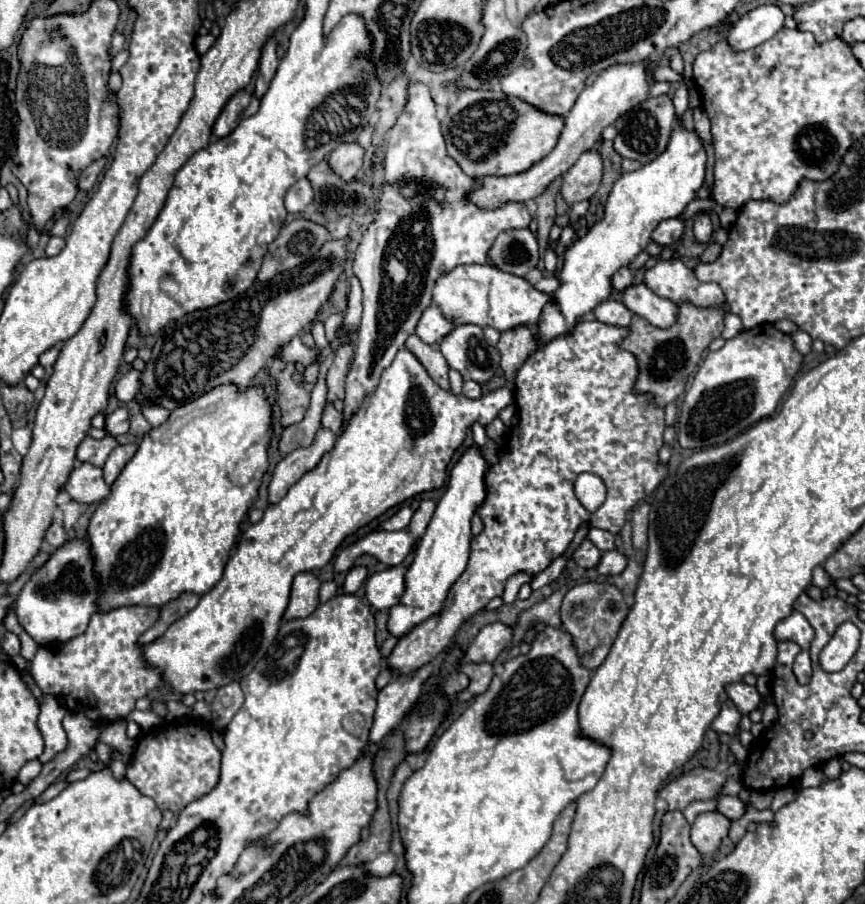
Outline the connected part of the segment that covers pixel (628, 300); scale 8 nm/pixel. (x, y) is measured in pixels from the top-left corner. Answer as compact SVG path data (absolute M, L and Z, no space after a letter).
M643 282L623 290L623 304L633 314L649 320L653 326L671 326L671 322L675 322L677 306L671 300L657 296Z

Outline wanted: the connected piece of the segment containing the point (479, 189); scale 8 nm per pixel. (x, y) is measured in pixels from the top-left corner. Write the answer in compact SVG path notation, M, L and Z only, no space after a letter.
M645 62L617 64L617 66L611 66L611 68L603 70L599 74L599 78L579 94L575 106L565 116L565 126L559 134L559 142L557 142L557 146L553 148L553 152L549 156L535 162L527 172L521 172L521 174L477 178L477 186L469 190L469 202L475 204L477 208L483 208L483 210L495 210L495 208L501 208L507 202L525 204L525 202L537 198L539 194L543 194L549 188L549 184L555 178L563 176L577 162L577 158L583 152L591 150L601 140L601 132L607 126L615 124L619 116L623 116L631 108L645 102L649 98L649 86L651 86L651 80L645 72Z

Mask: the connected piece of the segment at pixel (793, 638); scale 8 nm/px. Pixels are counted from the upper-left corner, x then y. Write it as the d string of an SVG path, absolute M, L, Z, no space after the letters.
M793 612L789 618L781 620L777 626L775 626L775 640L777 642L797 642L801 648L809 648L815 632L811 628L811 624L807 622L807 618L799 612Z

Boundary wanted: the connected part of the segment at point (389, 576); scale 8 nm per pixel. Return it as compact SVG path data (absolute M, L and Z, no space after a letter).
M415 548L409 553L401 566L393 566L389 570L375 572L365 580L365 596L375 610L389 610L391 606L395 606L399 602L403 588L405 588L403 576L405 576L405 570L409 568L414 559Z

